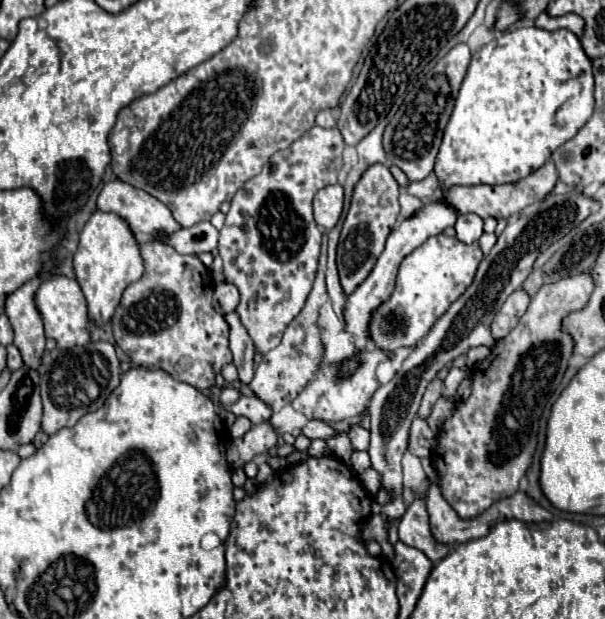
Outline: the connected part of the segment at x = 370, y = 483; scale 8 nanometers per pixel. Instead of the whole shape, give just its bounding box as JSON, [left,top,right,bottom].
[359,469,381,495]

